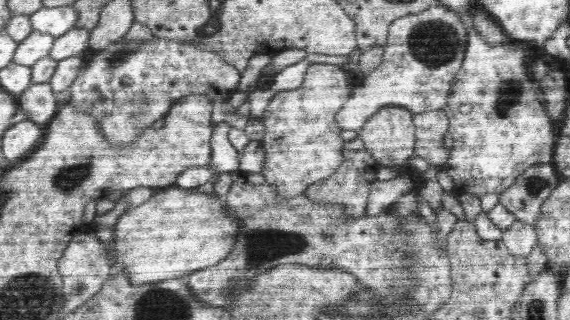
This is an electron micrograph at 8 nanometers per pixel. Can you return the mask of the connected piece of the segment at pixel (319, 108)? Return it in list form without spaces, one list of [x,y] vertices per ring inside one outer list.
[[[310,64],[300,87],[277,92],[268,102],[259,118],[264,128],[261,140],[264,169],[260,174],[286,200],[304,193],[309,185],[322,178],[330,177],[344,161],[342,147],[346,142],[340,136],[342,127],[336,121],[336,113],[341,111],[361,78],[348,76],[348,72],[338,65]]]

